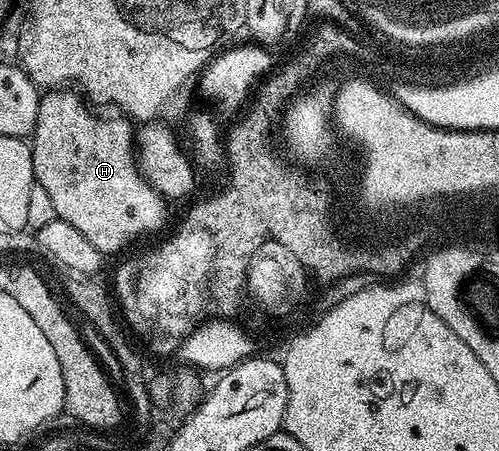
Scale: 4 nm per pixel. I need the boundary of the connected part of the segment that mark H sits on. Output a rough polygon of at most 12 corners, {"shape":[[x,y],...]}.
{"shape":[[42,95],[33,179],[95,250],[165,224],[134,125]]}

